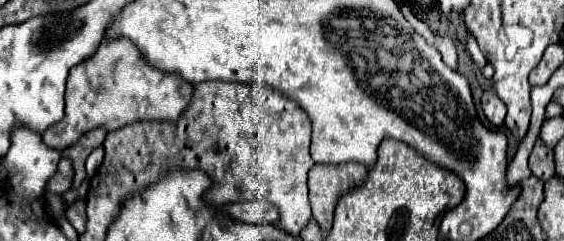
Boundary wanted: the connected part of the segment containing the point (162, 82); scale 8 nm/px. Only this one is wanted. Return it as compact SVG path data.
M128 39L102 41L96 55L82 65L70 69L66 81L66 115L62 121L44 131L44 143L54 149L66 149L74 145L84 133L106 127L108 131L130 125L136 119L176 121L184 107L190 103L192 85L180 75L166 73L148 65L136 45Z

